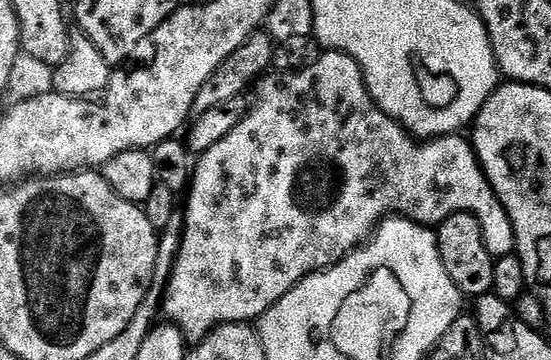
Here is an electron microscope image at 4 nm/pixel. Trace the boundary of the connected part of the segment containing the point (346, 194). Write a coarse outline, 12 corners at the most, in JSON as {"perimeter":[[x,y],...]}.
{"perimeter":[[329,50],[201,153],[160,297],[250,324],[383,220],[514,227]]}

